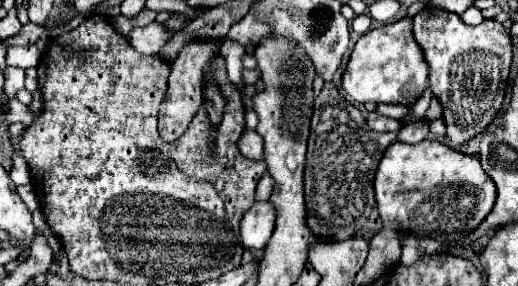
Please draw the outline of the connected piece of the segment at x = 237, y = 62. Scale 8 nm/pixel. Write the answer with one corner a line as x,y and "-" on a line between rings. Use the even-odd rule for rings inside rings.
230,37
222,39
220,43
220,57
226,61
226,71
228,71
228,79
242,89
242,55
246,53
246,49
242,45
238,45
236,41
230,41

